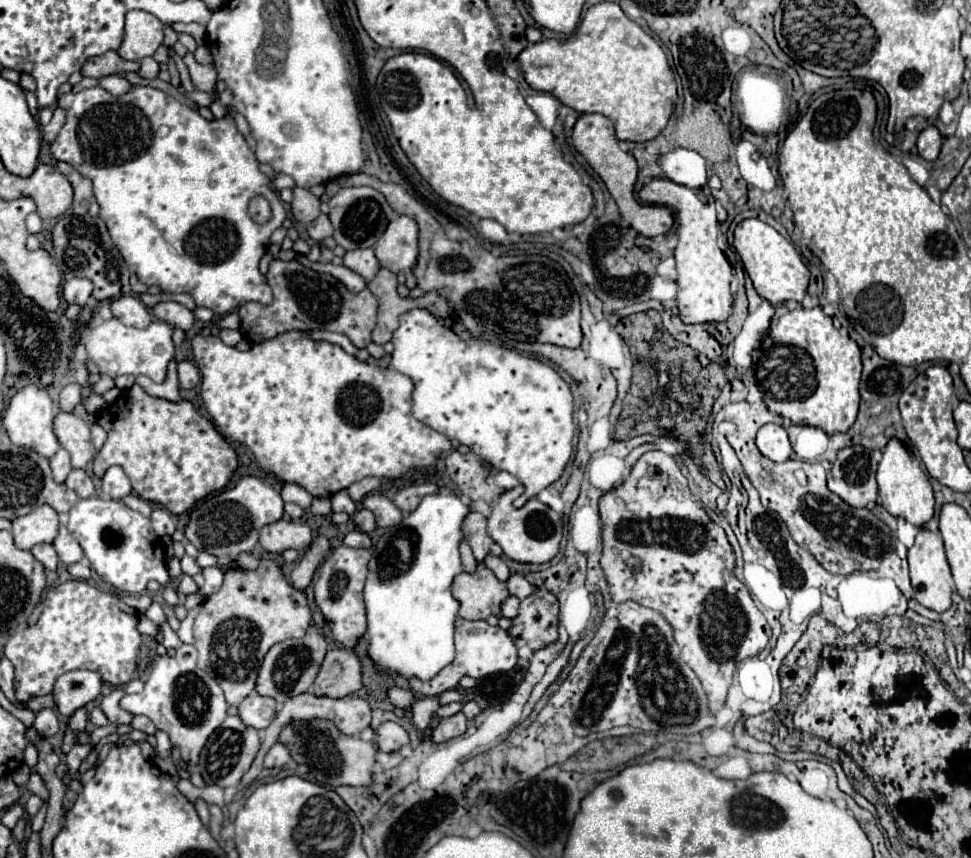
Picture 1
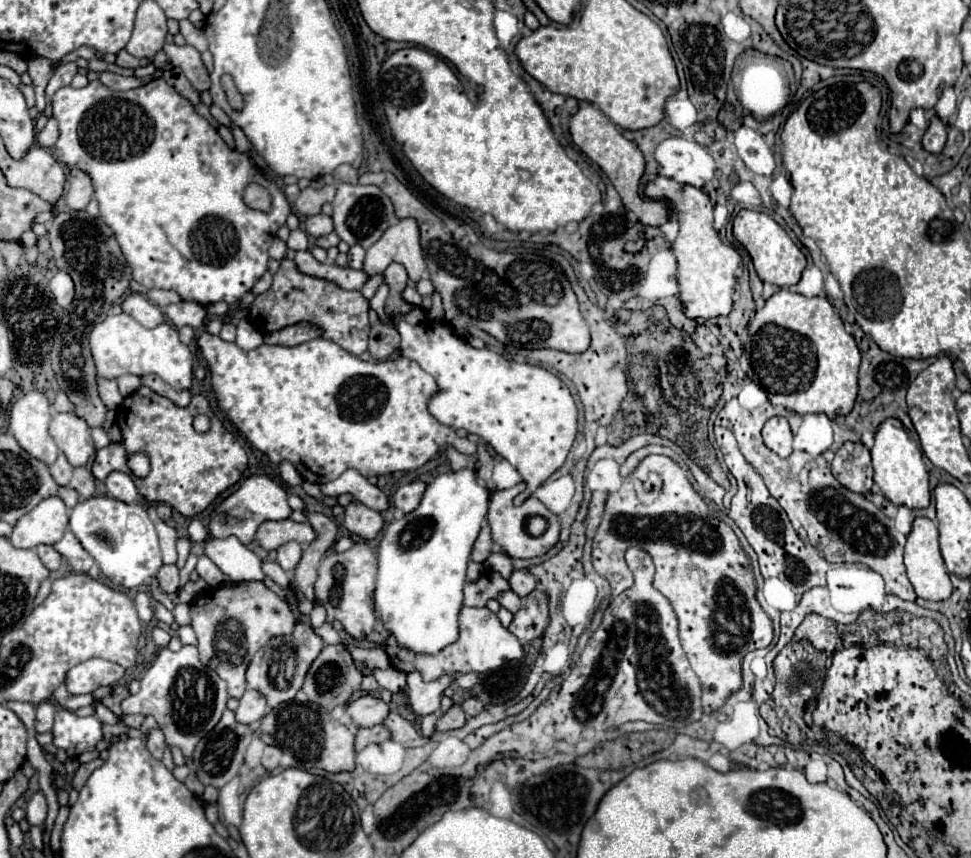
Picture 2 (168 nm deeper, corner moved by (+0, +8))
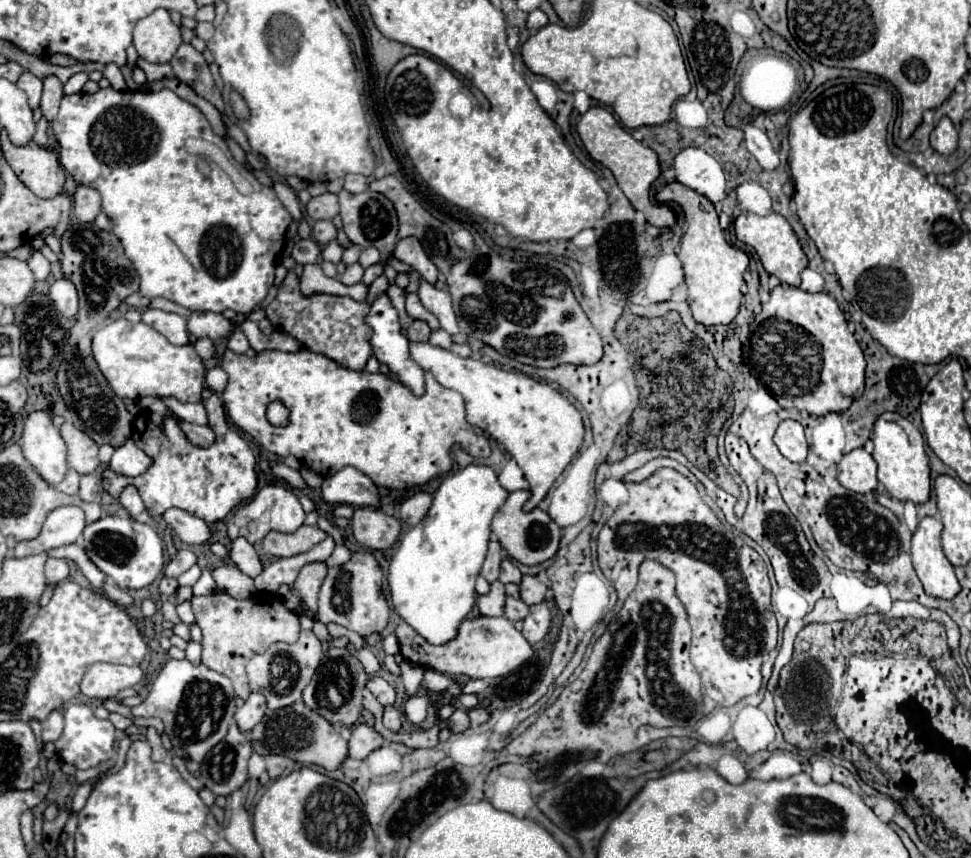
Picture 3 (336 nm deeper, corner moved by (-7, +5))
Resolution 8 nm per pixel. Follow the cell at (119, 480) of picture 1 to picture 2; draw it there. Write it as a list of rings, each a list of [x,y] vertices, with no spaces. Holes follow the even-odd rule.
[[[113,471],[113,473],[105,479],[105,487],[107,487],[107,493],[109,493],[113,499],[119,499],[119,501],[123,501],[123,503],[135,503],[135,501],[139,499],[137,487],[135,487],[131,475],[127,475],[127,473]]]

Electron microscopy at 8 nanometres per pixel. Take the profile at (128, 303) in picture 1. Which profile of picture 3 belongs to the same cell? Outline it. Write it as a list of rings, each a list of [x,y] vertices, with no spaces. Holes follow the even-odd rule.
[[[146,308],[142,312],[142,322],[164,334],[172,344],[186,344],[188,342],[188,330],[186,330],[186,318],[156,310],[156,308]]]

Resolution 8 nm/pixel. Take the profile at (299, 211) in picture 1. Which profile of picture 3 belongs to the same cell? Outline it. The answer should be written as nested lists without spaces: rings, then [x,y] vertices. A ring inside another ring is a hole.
[[[330,192],[314,196],[306,204],[306,212],[312,220],[332,220],[338,214],[338,196]]]

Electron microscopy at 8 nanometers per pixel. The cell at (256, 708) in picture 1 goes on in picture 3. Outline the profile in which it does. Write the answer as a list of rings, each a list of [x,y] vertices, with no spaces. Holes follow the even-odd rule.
[[[252,692],[244,706],[236,712],[236,724],[240,730],[250,732],[266,714],[266,698],[260,692]]]

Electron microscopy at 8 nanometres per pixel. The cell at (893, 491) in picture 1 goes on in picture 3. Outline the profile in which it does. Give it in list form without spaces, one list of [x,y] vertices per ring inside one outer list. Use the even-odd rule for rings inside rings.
[[[884,412],[872,430],[874,460],[878,464],[878,480],[886,486],[888,494],[896,500],[910,500],[924,504],[930,500],[930,466],[924,452],[924,438],[918,428],[896,412]]]

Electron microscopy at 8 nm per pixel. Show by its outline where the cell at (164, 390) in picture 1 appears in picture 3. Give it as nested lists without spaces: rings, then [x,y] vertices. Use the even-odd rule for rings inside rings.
[[[166,396],[162,398],[162,402],[168,406],[168,410],[172,410],[180,420],[186,420],[186,422],[192,422],[192,424],[208,424],[208,418],[206,418],[206,410],[204,406],[198,402],[198,404],[192,404],[192,402],[180,402],[176,400],[174,396]]]

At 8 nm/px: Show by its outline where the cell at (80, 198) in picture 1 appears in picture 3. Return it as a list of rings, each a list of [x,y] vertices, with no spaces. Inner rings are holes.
[[[78,186],[74,194],[74,214],[80,222],[92,222],[100,212],[100,194],[90,186]]]

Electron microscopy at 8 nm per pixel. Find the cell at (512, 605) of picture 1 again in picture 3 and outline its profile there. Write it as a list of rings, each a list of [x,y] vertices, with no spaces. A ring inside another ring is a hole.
[[[508,596],[506,598],[506,606],[504,606],[504,616],[508,618],[508,620],[524,620],[526,616],[528,616],[528,612],[530,612],[530,608],[528,608],[528,604],[524,604],[522,600],[516,600],[516,598],[512,598],[512,596]]]

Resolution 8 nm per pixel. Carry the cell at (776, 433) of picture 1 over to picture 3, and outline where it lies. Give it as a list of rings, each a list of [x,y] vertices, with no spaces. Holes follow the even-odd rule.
[[[784,420],[774,434],[774,442],[782,456],[792,462],[804,462],[808,454],[808,442],[804,438],[804,428],[796,420]]]

